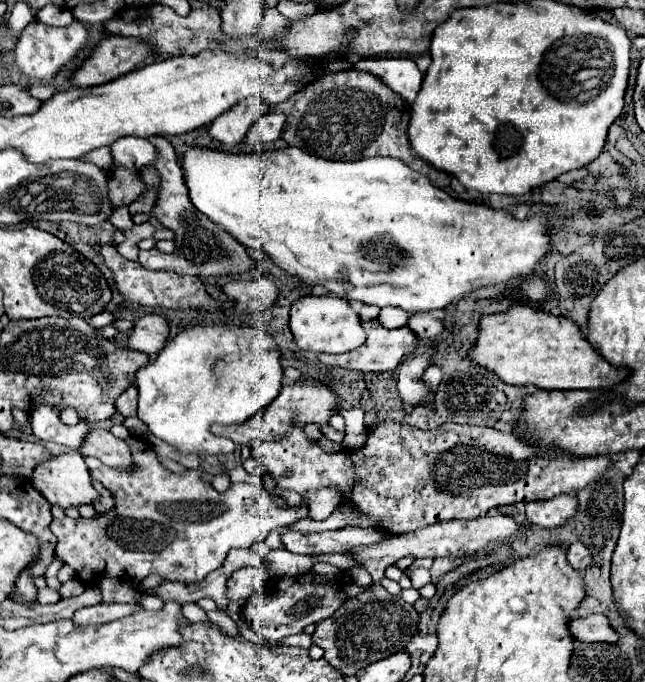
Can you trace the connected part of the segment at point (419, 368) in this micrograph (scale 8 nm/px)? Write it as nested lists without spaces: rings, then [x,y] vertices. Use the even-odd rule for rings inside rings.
[[[432,349],[426,351],[424,355],[408,357],[400,365],[398,391],[400,391],[402,401],[408,405],[418,405],[430,399],[428,389],[422,385],[422,375],[424,375],[424,369],[428,367],[428,353],[432,353]]]

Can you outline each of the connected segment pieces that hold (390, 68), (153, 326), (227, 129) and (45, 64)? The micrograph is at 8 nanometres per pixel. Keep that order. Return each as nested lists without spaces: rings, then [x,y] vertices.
[[[354,59],[354,69],[376,75],[404,101],[412,103],[422,87],[422,73],[412,59]]]
[[[150,313],[140,317],[130,335],[124,341],[116,341],[118,349],[132,349],[132,351],[142,351],[146,355],[156,355],[168,339],[168,323],[164,317]]]
[[[256,97],[248,99],[246,103],[236,105],[236,109],[230,109],[228,113],[222,113],[212,125],[210,125],[210,137],[224,143],[224,145],[238,145],[254,121],[258,121],[268,107],[264,101],[256,101]]]
[[[34,21],[32,25],[26,26],[24,33],[28,33],[28,37],[18,39],[16,51],[14,51],[14,63],[22,75],[30,79],[42,79],[44,83],[50,83],[62,71],[62,67],[70,63],[88,43],[88,31],[80,21],[72,21],[70,25],[60,29]]]

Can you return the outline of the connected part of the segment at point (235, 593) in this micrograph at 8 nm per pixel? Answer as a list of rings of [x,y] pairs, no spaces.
[[[240,569],[228,579],[228,599],[230,601],[240,601],[240,599],[250,597],[252,589],[250,589],[250,583],[246,583],[246,581],[254,579],[254,573],[256,573],[256,569],[250,569],[248,575],[246,575],[246,569]]]

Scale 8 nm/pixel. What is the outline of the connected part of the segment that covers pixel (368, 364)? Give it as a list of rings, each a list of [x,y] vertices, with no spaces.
[[[366,321],[362,323],[368,339],[364,345],[360,345],[358,349],[352,349],[344,355],[318,355],[318,359],[326,365],[332,365],[332,367],[344,367],[344,369],[356,369],[356,371],[374,371],[374,373],[380,373],[380,371],[394,371],[402,357],[404,355],[410,355],[414,353],[416,349],[416,335],[408,329],[408,327],[400,327],[400,329],[384,329],[378,321]]]

